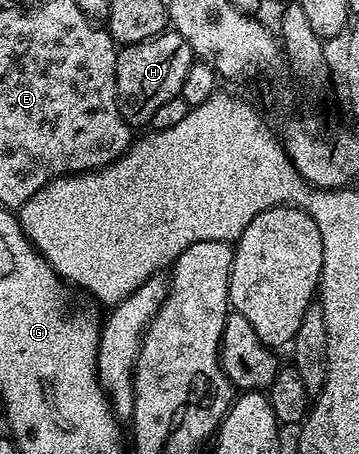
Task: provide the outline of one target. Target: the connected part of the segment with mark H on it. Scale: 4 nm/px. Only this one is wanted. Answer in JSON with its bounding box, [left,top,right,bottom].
[116,30,193,126]

